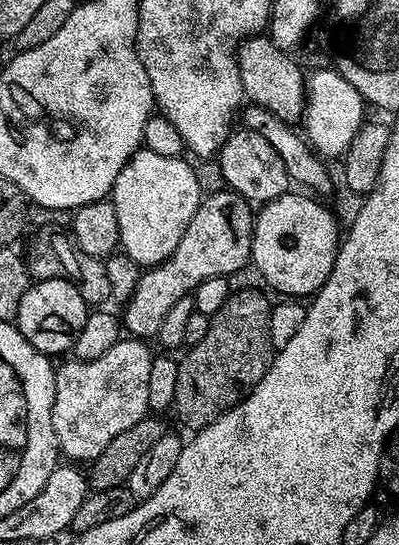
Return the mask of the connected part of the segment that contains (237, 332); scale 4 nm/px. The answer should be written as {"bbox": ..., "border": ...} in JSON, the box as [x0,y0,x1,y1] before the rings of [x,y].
{"bbox":[176,289,276,431],"border":[[[240,289],[231,292],[220,311],[210,318],[208,331],[200,343],[189,346],[186,354],[178,361],[176,387],[179,394],[195,393],[202,397],[205,393],[218,393],[210,405],[194,405],[190,397],[183,396],[182,421],[197,431],[208,427],[220,415],[236,407],[264,379],[271,361],[274,360],[276,346],[270,338],[270,317],[272,303],[265,292],[259,289]]]}

